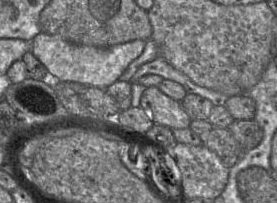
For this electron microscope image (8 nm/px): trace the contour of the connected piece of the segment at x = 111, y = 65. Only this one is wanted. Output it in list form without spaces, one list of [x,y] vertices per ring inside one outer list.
[[[41,31],[31,40],[31,52],[45,66],[53,81],[78,82],[106,89],[142,54],[145,44],[145,40],[138,39],[105,48],[78,45]]]

